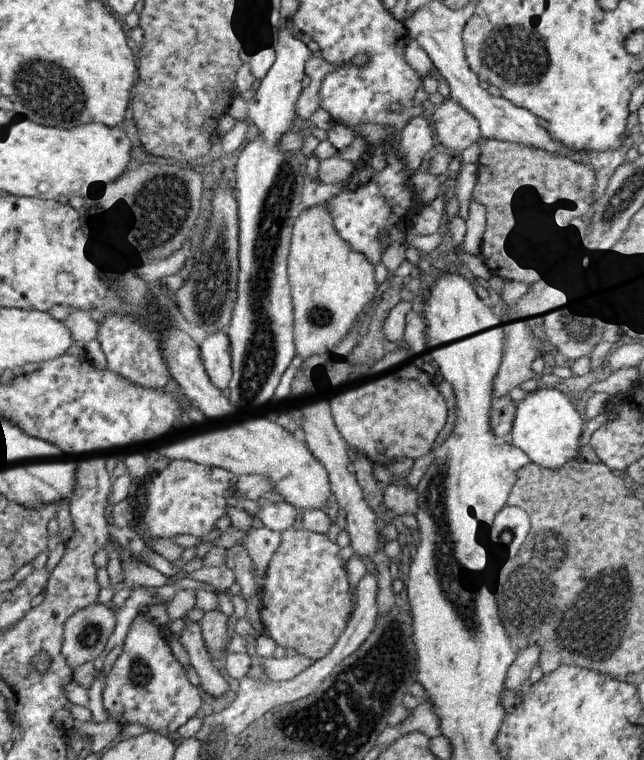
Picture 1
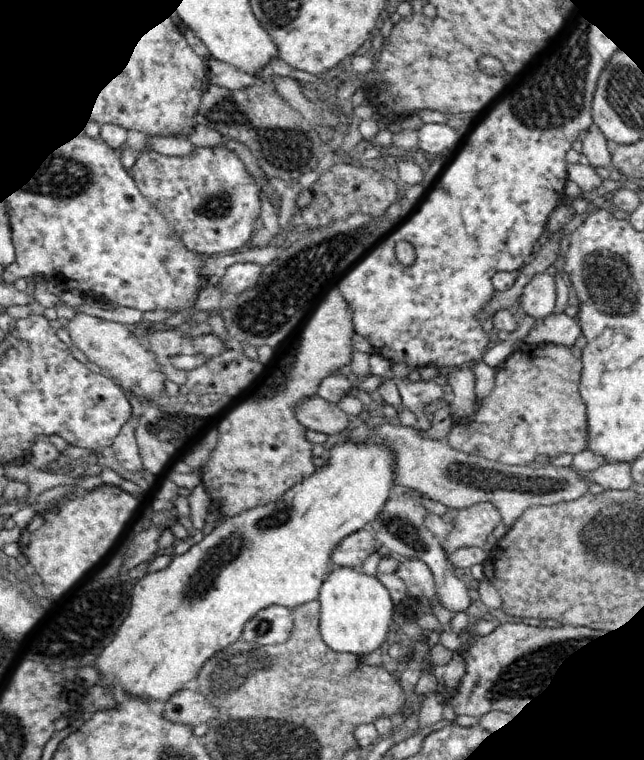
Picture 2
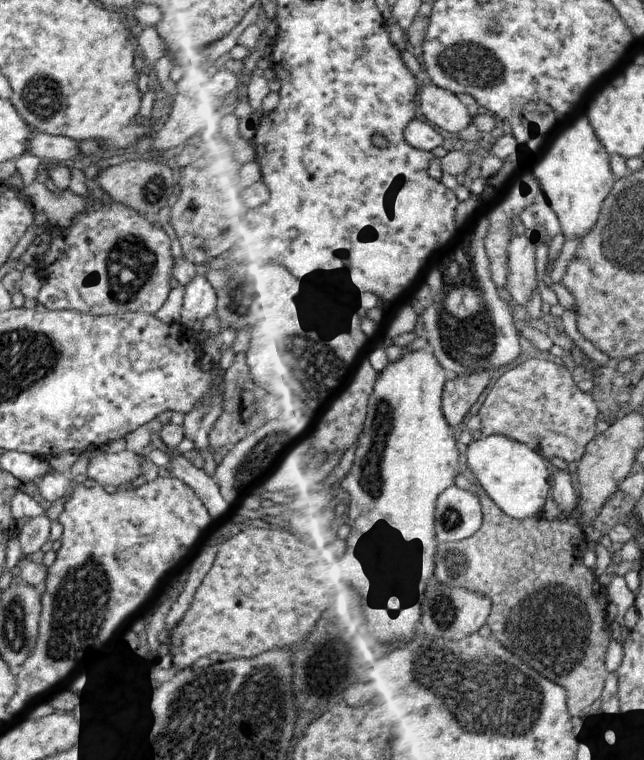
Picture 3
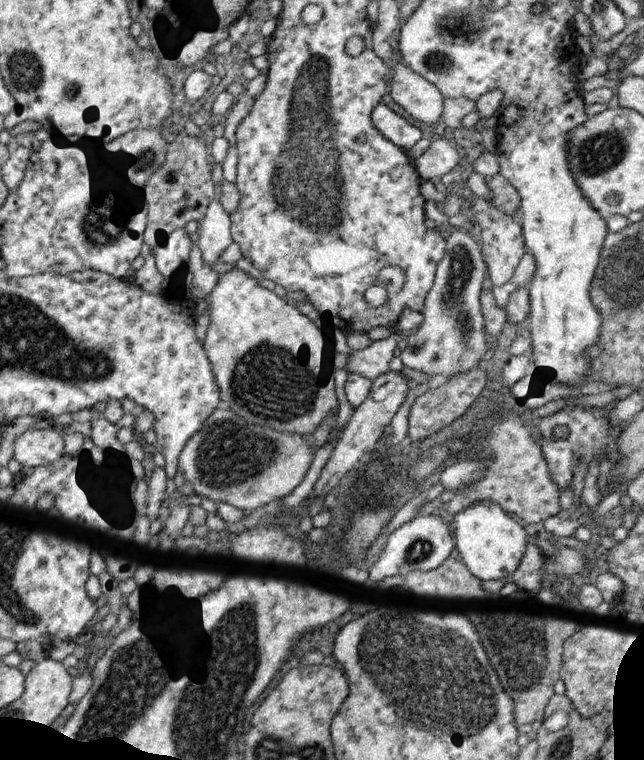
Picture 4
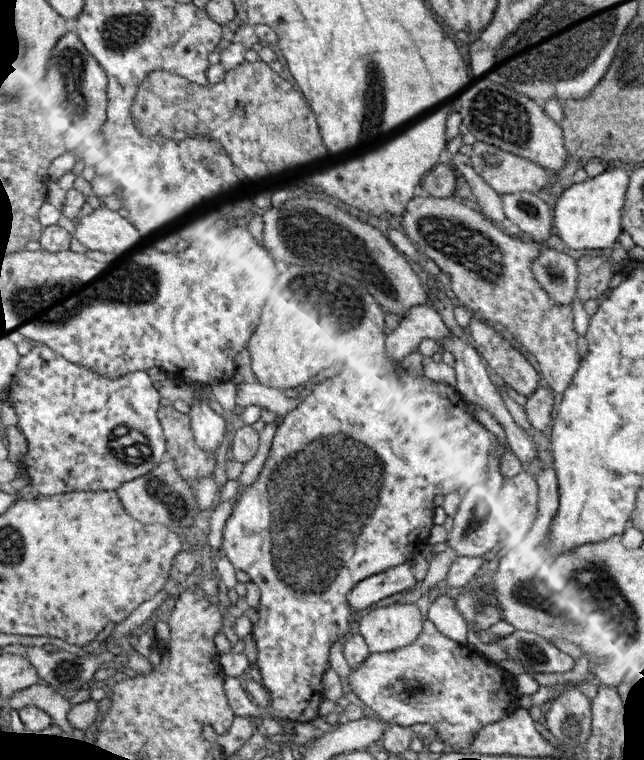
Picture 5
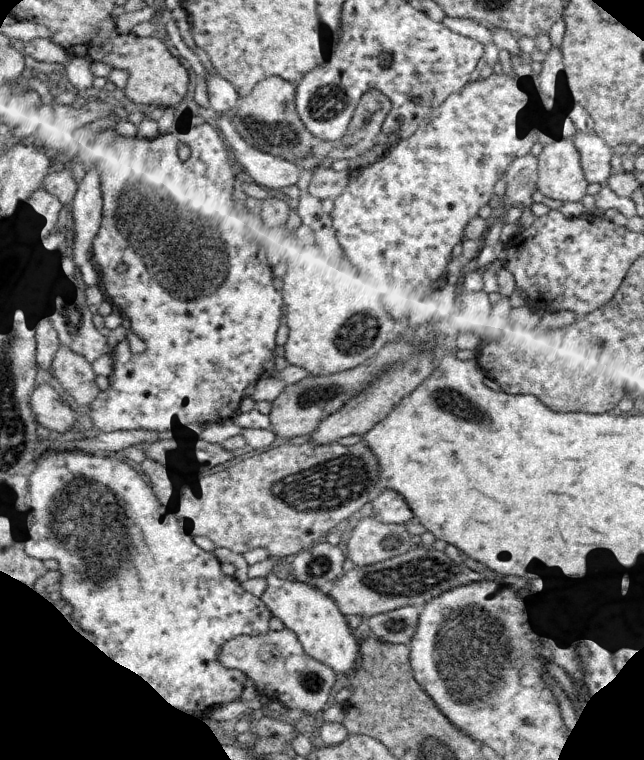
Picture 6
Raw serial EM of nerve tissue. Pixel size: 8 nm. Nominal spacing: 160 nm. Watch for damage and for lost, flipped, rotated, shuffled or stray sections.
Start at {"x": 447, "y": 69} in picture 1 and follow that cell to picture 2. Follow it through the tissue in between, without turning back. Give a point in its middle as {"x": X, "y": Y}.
{"x": 557, "y": 328}

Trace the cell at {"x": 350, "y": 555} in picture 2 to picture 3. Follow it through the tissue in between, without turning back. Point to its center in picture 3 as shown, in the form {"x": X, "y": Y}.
{"x": 459, "y": 393}

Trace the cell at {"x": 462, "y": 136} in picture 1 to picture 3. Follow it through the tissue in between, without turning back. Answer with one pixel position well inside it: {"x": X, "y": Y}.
{"x": 446, "y": 111}

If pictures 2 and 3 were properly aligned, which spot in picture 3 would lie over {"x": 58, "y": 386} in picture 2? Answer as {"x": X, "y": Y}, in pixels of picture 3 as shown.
{"x": 143, "y": 534}

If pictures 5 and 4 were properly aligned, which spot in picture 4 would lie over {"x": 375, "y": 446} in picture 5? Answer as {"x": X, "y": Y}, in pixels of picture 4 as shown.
{"x": 354, "y": 254}

